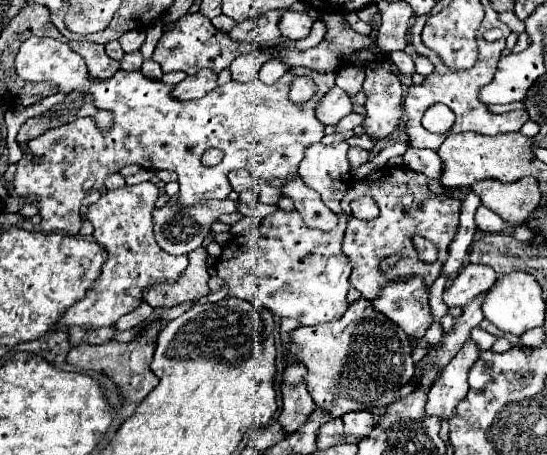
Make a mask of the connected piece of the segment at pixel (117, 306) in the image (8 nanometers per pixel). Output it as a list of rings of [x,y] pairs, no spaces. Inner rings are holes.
[[[150,182],[138,183],[137,185],[126,185],[122,189],[116,189],[116,191],[108,191],[106,195],[102,195],[94,205],[90,205],[88,209],[88,219],[92,221],[94,225],[94,239],[96,243],[100,243],[106,251],[108,251],[108,261],[106,265],[102,267],[102,275],[92,283],[90,291],[86,293],[86,297],[82,301],[78,301],[76,305],[72,305],[64,317],[60,319],[62,325],[80,325],[80,327],[92,327],[92,329],[98,329],[98,327],[108,327],[108,325],[114,325],[122,315],[130,313],[142,299],[142,289],[148,287],[148,285],[154,285],[158,281],[174,281],[178,279],[178,275],[186,269],[188,265],[188,256],[180,255],[174,256],[166,251],[162,251],[158,245],[156,245],[156,239],[154,239],[154,231],[152,231],[152,211],[155,208],[155,202],[159,197],[158,187]]]

